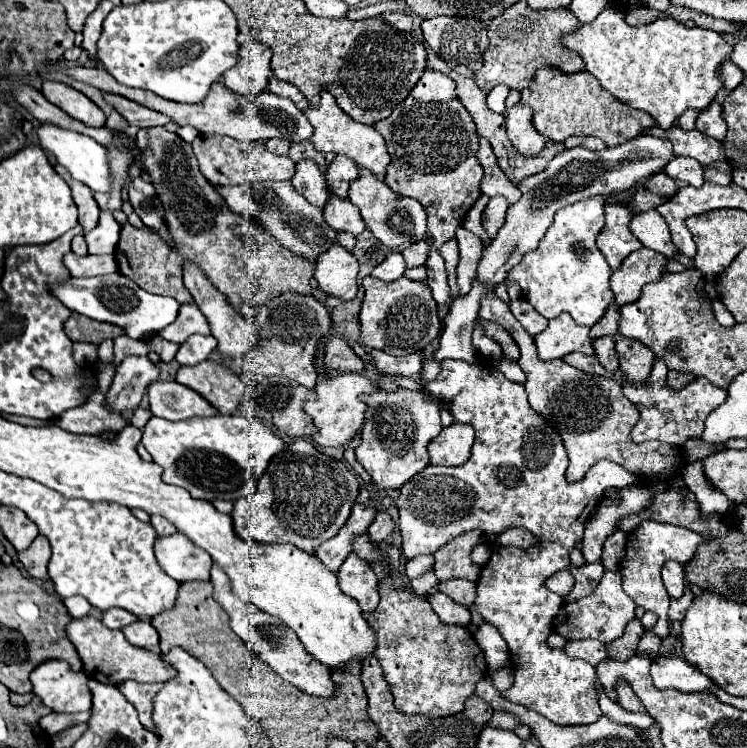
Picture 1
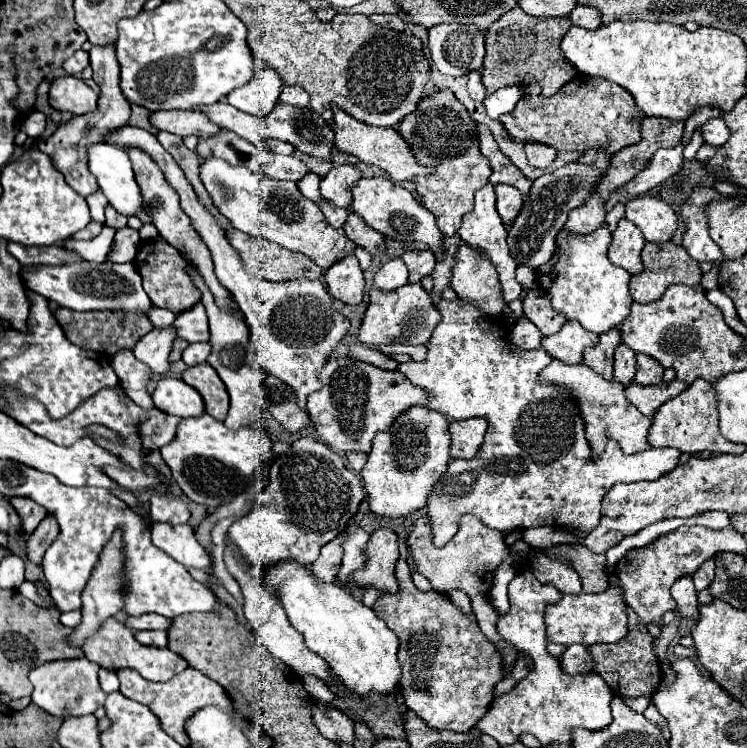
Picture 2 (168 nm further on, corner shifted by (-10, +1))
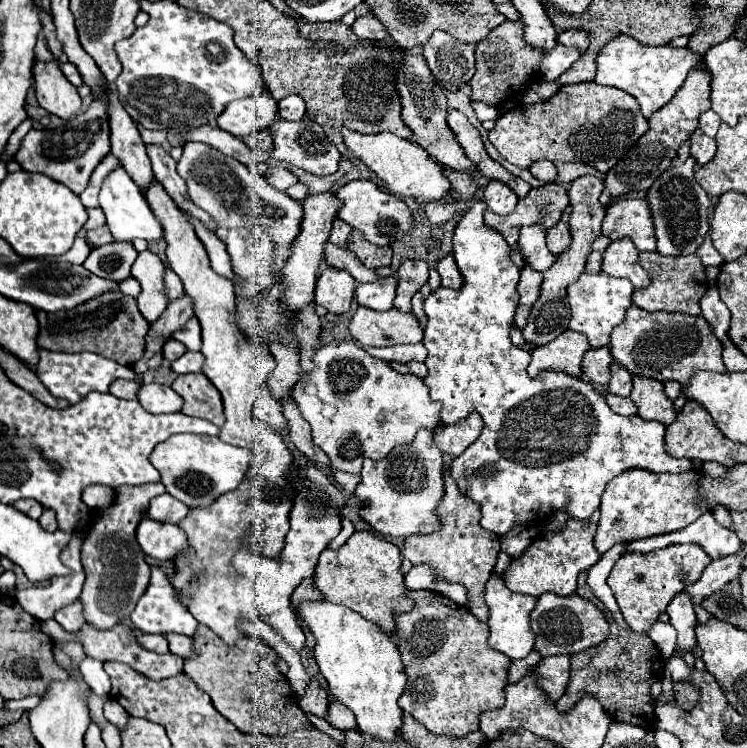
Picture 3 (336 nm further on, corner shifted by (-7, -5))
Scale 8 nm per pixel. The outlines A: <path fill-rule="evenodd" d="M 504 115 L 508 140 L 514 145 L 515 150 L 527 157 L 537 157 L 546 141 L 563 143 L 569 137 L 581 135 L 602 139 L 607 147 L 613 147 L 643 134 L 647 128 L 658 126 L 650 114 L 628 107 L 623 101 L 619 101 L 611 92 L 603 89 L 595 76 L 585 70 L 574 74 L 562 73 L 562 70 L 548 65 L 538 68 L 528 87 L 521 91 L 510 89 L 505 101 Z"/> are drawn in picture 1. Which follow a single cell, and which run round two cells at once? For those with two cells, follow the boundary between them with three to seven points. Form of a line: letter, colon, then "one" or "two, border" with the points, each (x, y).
A: two, border (520, 91), (520, 99), (531, 109), (530, 122), (547, 140)

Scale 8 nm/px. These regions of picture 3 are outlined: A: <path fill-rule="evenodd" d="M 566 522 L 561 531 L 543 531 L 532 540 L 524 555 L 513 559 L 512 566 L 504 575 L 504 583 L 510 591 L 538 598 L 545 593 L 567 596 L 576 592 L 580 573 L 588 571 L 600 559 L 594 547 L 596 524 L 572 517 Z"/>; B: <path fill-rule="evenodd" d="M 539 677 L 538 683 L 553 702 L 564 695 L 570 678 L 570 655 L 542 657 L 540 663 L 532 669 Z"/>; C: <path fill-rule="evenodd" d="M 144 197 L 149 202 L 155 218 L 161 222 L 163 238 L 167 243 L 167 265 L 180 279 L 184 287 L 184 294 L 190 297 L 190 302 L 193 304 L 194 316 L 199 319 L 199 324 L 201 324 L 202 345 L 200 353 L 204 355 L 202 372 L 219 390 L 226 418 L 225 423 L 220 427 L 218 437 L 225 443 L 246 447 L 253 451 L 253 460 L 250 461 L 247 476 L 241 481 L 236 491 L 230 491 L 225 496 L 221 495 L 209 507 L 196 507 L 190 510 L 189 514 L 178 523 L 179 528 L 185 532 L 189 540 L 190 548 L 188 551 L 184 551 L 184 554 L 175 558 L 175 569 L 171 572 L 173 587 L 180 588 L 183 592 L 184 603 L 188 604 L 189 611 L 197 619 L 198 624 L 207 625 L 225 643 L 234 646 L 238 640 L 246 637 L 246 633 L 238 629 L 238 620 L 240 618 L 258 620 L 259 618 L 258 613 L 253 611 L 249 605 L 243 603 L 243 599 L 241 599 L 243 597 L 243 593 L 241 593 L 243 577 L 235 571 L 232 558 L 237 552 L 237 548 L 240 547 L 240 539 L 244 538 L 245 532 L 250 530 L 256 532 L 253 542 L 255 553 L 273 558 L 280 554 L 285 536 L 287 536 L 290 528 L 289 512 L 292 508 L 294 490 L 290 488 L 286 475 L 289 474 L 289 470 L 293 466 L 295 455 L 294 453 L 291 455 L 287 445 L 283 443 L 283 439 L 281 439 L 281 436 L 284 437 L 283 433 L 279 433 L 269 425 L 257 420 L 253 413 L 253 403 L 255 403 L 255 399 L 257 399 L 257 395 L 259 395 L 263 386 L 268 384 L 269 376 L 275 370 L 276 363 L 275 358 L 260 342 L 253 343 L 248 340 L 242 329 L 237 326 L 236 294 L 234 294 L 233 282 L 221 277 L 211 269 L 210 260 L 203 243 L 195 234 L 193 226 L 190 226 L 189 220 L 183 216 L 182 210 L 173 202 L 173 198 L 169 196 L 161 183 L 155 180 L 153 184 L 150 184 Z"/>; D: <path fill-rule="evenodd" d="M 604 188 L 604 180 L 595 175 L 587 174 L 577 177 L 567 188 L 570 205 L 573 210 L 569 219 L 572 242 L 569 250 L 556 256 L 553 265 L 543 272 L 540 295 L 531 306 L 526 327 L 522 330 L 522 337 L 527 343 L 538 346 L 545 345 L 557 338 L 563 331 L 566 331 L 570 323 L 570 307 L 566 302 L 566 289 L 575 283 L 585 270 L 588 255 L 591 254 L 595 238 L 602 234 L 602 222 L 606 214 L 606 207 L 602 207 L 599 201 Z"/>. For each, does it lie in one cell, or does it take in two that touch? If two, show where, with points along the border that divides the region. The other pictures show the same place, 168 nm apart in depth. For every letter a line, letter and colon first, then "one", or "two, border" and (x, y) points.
A: one
B: one
C: one
D: one

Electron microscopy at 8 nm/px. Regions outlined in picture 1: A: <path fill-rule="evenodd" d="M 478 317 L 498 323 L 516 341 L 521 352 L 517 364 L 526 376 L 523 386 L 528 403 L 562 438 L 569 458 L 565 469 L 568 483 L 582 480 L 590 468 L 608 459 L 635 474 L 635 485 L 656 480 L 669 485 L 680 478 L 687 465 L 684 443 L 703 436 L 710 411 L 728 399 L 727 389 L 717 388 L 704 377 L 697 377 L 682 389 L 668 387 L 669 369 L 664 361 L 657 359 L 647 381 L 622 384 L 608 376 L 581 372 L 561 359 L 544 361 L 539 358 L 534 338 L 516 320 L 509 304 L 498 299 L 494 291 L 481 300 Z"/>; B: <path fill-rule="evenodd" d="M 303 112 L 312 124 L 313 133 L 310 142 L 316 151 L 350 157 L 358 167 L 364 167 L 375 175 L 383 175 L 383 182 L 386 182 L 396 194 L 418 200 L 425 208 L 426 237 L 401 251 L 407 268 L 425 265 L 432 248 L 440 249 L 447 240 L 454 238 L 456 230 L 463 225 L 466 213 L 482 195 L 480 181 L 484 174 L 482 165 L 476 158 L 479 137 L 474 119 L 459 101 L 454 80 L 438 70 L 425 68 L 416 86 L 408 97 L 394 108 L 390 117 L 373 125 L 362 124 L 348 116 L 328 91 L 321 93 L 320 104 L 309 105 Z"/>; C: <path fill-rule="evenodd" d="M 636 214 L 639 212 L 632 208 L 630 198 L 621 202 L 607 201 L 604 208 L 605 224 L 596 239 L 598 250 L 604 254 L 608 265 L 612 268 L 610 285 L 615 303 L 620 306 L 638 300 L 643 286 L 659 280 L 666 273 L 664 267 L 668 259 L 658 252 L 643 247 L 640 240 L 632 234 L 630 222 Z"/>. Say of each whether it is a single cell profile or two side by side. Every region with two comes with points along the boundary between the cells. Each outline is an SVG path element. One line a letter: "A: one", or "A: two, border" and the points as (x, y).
A: two, border (621, 384), (623, 395), (638, 413), (630, 437), (636, 443), (659, 440), (682, 447)
B: two, border (373, 125), (383, 139), (390, 158), (384, 175)
C: two, border (643, 247), (632, 251), (616, 269), (612, 270)

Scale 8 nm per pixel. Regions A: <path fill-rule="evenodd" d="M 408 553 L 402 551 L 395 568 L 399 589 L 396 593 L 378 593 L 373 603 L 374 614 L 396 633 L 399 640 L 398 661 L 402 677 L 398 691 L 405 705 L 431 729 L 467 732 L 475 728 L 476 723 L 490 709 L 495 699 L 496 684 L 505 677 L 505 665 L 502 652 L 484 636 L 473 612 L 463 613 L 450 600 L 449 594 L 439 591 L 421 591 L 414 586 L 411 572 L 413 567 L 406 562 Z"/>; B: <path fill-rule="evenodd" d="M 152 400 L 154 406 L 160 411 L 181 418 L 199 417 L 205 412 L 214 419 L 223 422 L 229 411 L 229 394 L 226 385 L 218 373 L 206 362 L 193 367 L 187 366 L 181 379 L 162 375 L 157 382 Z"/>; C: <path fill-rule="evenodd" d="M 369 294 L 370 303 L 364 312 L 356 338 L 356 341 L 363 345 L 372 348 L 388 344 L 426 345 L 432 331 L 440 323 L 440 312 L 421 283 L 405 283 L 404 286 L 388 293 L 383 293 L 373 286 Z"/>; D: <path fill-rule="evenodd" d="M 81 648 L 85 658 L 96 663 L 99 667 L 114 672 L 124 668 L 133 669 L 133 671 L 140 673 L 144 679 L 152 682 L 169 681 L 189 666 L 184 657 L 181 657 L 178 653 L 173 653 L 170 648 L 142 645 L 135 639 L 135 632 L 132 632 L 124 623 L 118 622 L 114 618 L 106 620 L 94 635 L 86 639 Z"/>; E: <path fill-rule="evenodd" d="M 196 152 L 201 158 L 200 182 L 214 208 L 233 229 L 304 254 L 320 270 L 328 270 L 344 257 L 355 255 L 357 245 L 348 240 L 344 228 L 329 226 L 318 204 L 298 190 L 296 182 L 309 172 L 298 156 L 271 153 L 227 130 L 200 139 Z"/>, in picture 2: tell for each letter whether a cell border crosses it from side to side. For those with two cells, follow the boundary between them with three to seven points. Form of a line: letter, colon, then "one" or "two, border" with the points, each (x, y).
A: one
B: two, border (181, 380), (189, 384), (199, 394), (205, 411)
C: one
D: one
E: two, border (201, 160), (210, 156), (223, 158), (230, 164), (241, 165), (265, 176), (295, 182)

